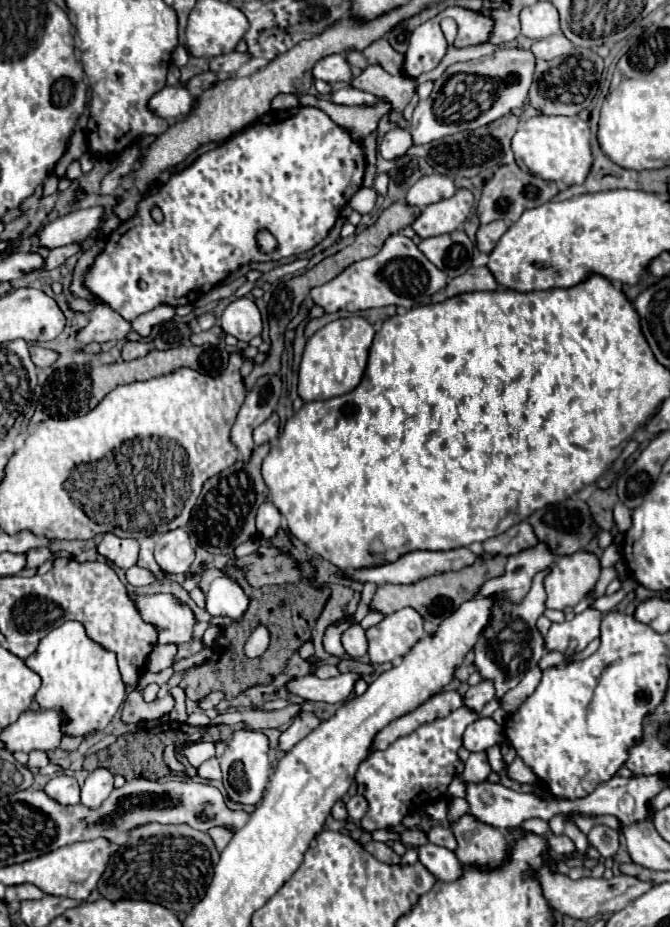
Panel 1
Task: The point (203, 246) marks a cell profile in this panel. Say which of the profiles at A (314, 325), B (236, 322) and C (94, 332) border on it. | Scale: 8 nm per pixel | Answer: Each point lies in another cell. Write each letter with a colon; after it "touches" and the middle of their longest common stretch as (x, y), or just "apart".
A: apart
B: apart
C: touches (114, 311)

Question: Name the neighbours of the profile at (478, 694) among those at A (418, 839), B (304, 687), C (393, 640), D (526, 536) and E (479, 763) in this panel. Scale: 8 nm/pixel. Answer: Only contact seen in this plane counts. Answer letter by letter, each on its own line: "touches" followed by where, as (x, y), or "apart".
A: apart
B: apart
C: apart
D: apart
E: apart

